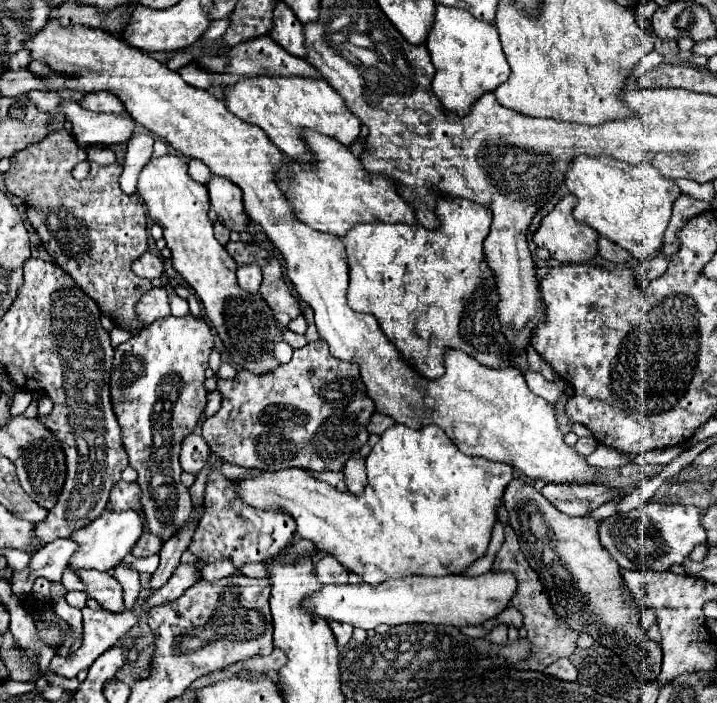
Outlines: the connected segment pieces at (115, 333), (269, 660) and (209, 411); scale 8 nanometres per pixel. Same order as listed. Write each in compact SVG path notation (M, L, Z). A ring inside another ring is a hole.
M114 327L109 335L111 344L114 348L117 348L120 344L123 344L131 338L130 331L118 327Z
M274 648L274 652L270 656L256 656L256 658L250 658L246 662L240 662L240 668L248 668L248 670L256 670L256 672L266 672L276 684L278 684L278 668L286 662L286 654L278 648Z
M212 390L212 392L208 392L208 406L206 406L206 416L212 416L212 414L216 414L218 412L218 408L220 408L220 404L222 404L222 394L218 392L218 390Z

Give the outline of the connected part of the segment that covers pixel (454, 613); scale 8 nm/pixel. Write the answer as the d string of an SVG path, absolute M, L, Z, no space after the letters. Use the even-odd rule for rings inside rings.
M486 572L482 576L406 576L382 582L380 586L368 586L368 584L324 584L314 594L306 596L302 600L302 610L324 618L324 620L336 620L346 622L364 630L376 628L378 624L398 626L398 624L450 624L450 626L478 626L480 622L494 618L500 614L512 594L516 592L516 578L510 572Z

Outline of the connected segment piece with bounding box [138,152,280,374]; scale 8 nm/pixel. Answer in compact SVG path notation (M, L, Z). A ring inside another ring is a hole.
M172 152L160 158L152 156L138 176L138 194L148 208L152 222L162 226L174 268L200 296L206 316L218 330L218 336L232 354L234 364L254 374L274 370L278 362L272 358L272 346L280 338L280 328L276 326L272 310L264 298L260 294L248 294L238 286L238 266L226 248L214 238L212 222L208 220L208 190L204 184L190 178L188 160Z

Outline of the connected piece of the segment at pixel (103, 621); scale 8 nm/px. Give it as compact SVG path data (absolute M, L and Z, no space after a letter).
M82 608L82 614L84 614L84 640L82 640L82 646L72 652L70 656L62 658L62 656L54 656L52 662L50 662L50 670L52 673L58 674L58 676L64 676L64 678L76 678L76 674L84 668L90 668L90 664L104 652L108 650L108 646L114 646L120 638L124 638L128 634L128 630L132 626L138 624L140 620L140 610L138 608L124 608L122 612L108 612L108 610L90 610L90 608Z

